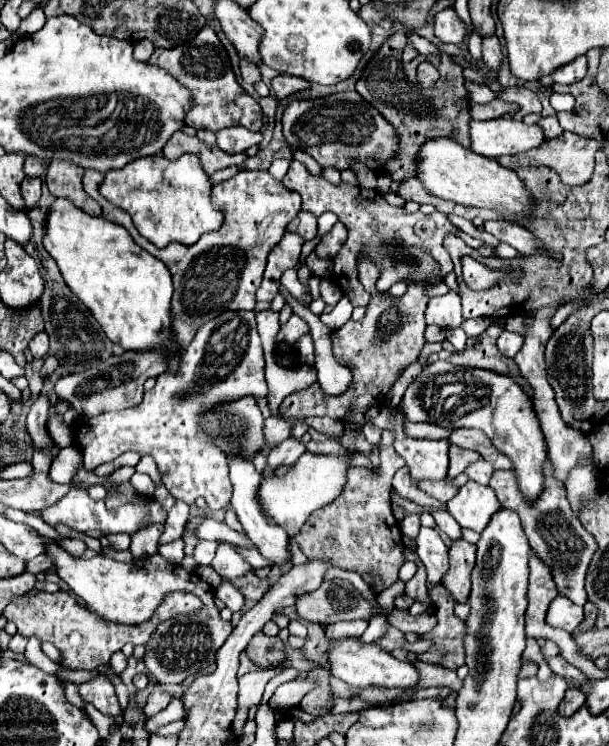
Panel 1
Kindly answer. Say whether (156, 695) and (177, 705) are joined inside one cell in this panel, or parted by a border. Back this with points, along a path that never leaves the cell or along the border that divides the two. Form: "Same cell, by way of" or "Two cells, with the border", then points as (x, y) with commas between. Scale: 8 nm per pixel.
Two cells, with the border (146, 719), (152, 718), (165, 710), (172, 698)

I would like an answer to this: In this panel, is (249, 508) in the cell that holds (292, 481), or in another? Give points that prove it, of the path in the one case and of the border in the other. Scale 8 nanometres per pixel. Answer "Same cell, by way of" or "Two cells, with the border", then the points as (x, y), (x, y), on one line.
Two cells, with the border (262, 477), (259, 490), (257, 490), (257, 500), (259, 500), (265, 516), (270, 520)

